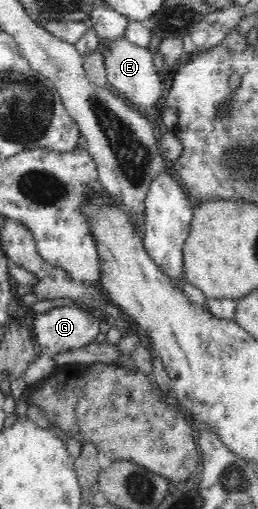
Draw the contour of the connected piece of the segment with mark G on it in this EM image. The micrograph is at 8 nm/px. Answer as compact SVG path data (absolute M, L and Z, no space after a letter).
M76 306L52 307L44 313L35 314L31 334L38 353L36 363L23 376L28 386L35 385L53 374L58 367L54 360L56 354L90 344L98 334L98 324L98 320L94 318L90 310L80 309Z

